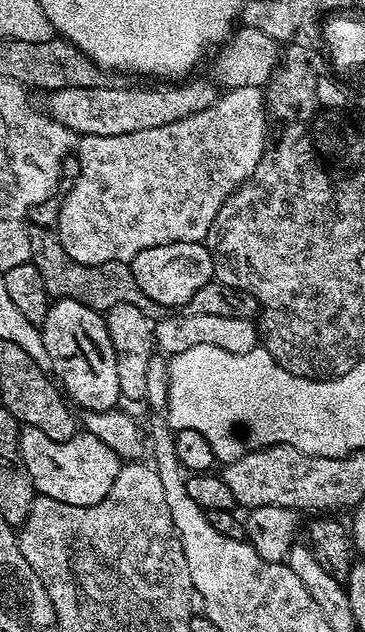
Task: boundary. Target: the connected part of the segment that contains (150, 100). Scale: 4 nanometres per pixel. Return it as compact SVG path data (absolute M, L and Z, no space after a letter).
M191 78L189 81L179 82L179 87L174 85L158 85L162 87L81 87L80 89L60 89L49 92L50 99L44 104L45 110L51 119L73 131L75 136L83 135L119 135L120 133L136 133L140 129L156 129L160 125L168 125L172 121L180 121L192 113L200 113L208 109L218 100L220 91L213 82L204 83L200 79Z

